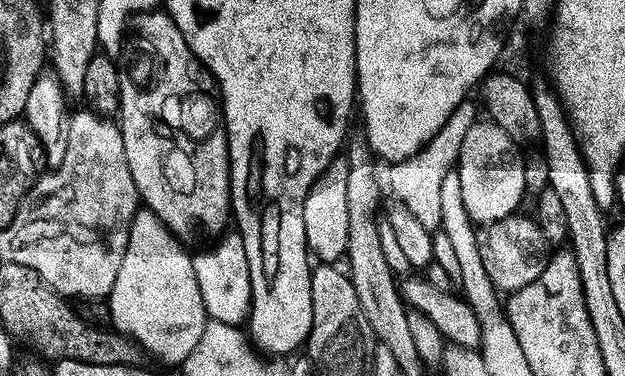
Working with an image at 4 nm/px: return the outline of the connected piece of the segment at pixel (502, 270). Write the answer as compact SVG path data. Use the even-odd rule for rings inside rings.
M521 213L508 215L495 223L486 226L485 235L482 234L479 242L479 249L483 265L492 283L498 292L512 293L519 288L525 288L533 284L545 271L549 260L549 245L538 227L534 218L521 216ZM525 243L529 243L527 251L523 249ZM517 247L517 249L515 249ZM517 261L517 263L513 263Z

